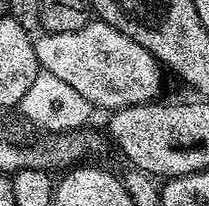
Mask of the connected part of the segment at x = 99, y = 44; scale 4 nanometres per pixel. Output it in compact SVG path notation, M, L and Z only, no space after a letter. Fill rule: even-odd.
M92 21L73 33L43 33L34 40L34 45L40 68L53 73L53 77L77 89L81 97L91 102L92 108L104 107L105 112L112 113L127 106L154 103L160 98L159 90L163 87L164 68L153 57L153 53L149 53L149 49L141 49L141 45L133 41L133 37L125 37L125 33L113 29L113 25Z

